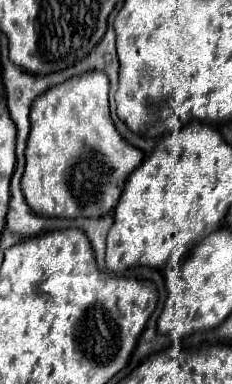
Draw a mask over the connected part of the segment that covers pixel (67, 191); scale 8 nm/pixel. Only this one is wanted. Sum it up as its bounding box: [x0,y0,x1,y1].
[21,71,143,219]

